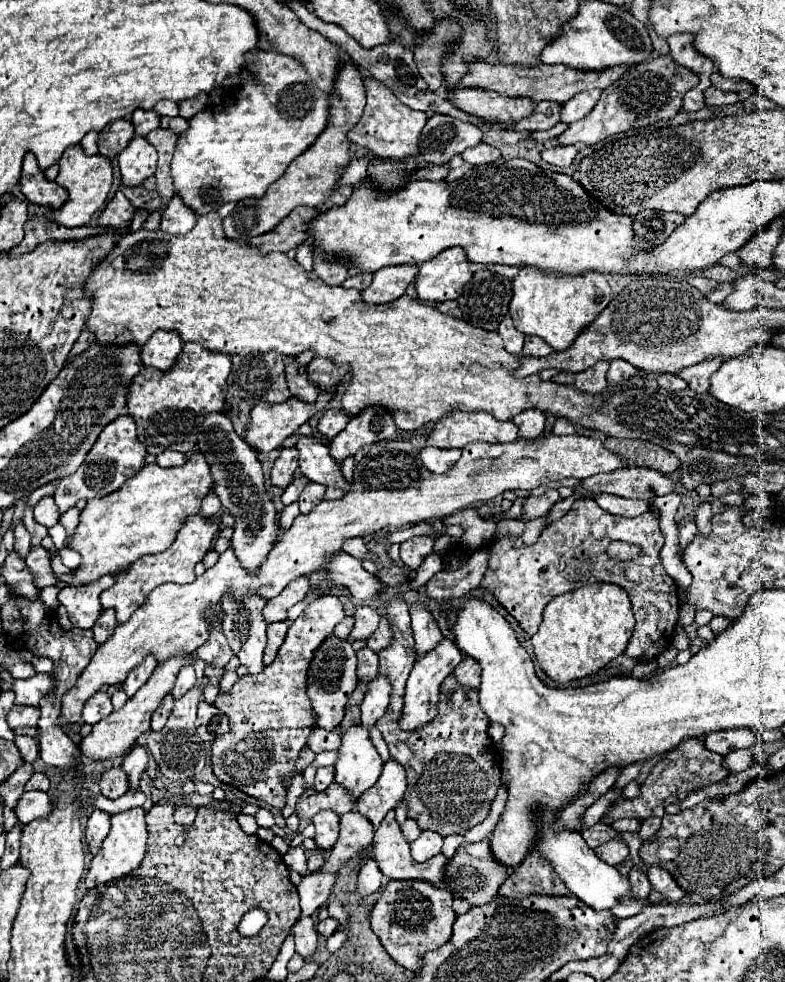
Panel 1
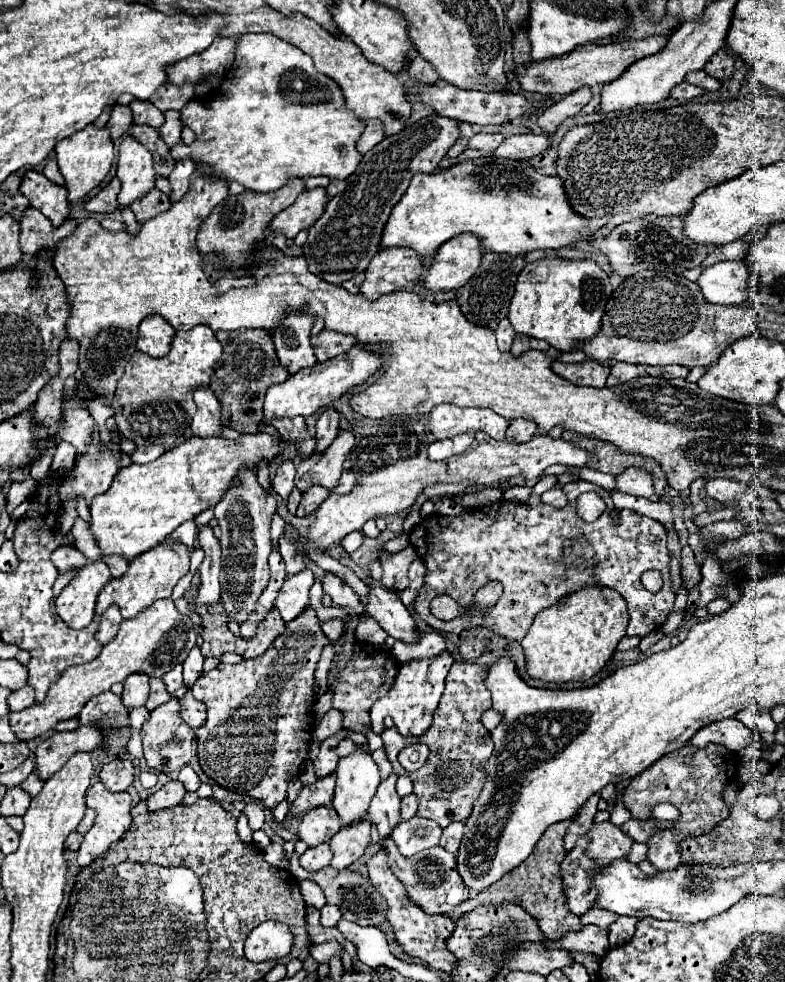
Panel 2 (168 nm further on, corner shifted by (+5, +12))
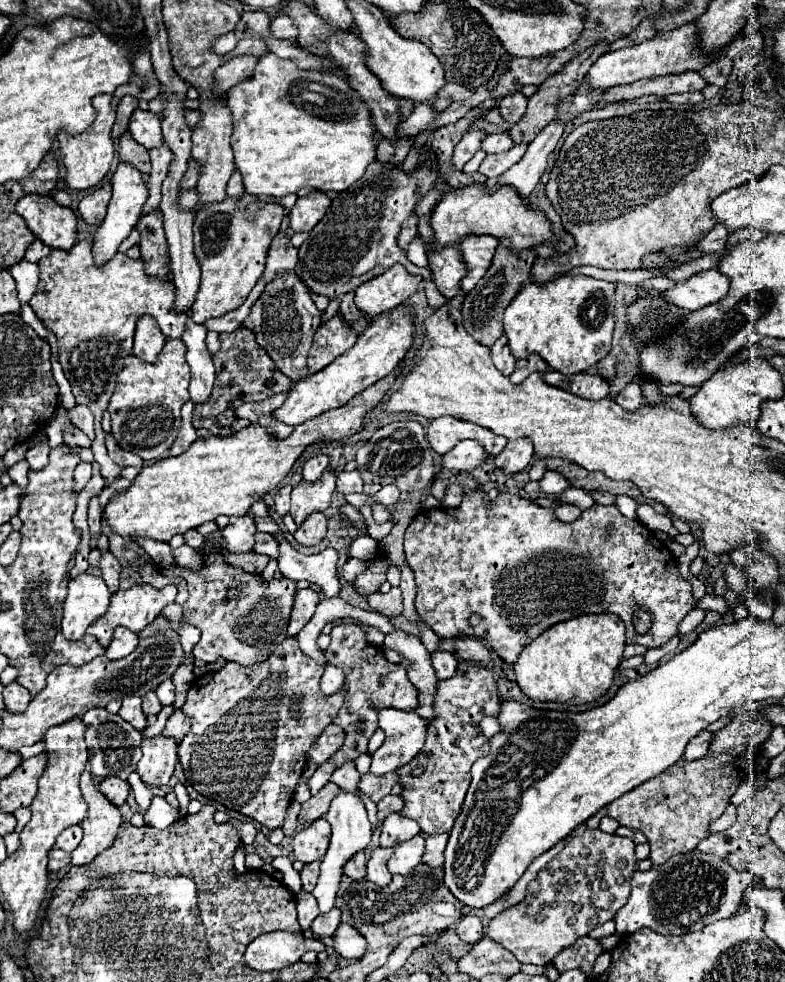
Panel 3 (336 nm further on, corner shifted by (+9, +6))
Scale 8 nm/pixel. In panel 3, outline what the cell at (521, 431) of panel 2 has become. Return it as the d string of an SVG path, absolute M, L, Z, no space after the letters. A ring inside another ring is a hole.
M512 440L508 442L508 446L494 458L494 464L498 470L502 470L506 476L516 476L522 470L528 468L530 460L534 454L534 446L530 440Z

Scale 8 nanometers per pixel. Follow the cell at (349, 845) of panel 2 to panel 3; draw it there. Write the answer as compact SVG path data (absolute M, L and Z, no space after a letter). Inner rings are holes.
M358 852L352 860L348 860L348 864L344 866L344 874L352 880L362 880L366 876L366 856L364 856L364 852Z

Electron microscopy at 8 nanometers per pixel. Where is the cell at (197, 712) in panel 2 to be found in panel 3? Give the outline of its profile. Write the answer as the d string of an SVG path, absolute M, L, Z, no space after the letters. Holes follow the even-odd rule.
M176 710L168 722L166 722L166 728L164 728L164 736L172 736L174 740L182 740L190 730L190 720L182 714L182 710Z

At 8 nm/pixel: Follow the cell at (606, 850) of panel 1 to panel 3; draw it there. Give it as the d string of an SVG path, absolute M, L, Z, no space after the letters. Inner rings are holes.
M582 828L572 834L566 846L538 872L538 876L528 884L524 900L490 920L486 934L510 950L522 964L550 964L564 948L576 944L578 938L586 936L590 930L612 920L616 912L628 902L632 872L638 870L634 856L634 842L620 838L616 834L606 834L602 830Z

